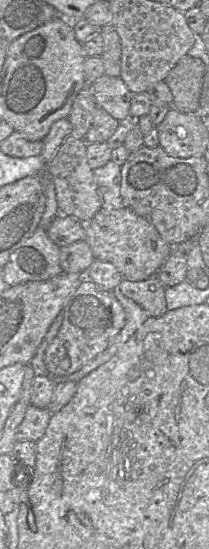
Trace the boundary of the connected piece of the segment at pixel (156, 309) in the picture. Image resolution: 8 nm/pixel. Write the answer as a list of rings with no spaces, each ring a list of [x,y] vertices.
[[[157,276],[140,281],[122,279],[118,285],[118,290],[140,305],[149,317],[161,316],[169,311],[166,308],[165,289]]]

